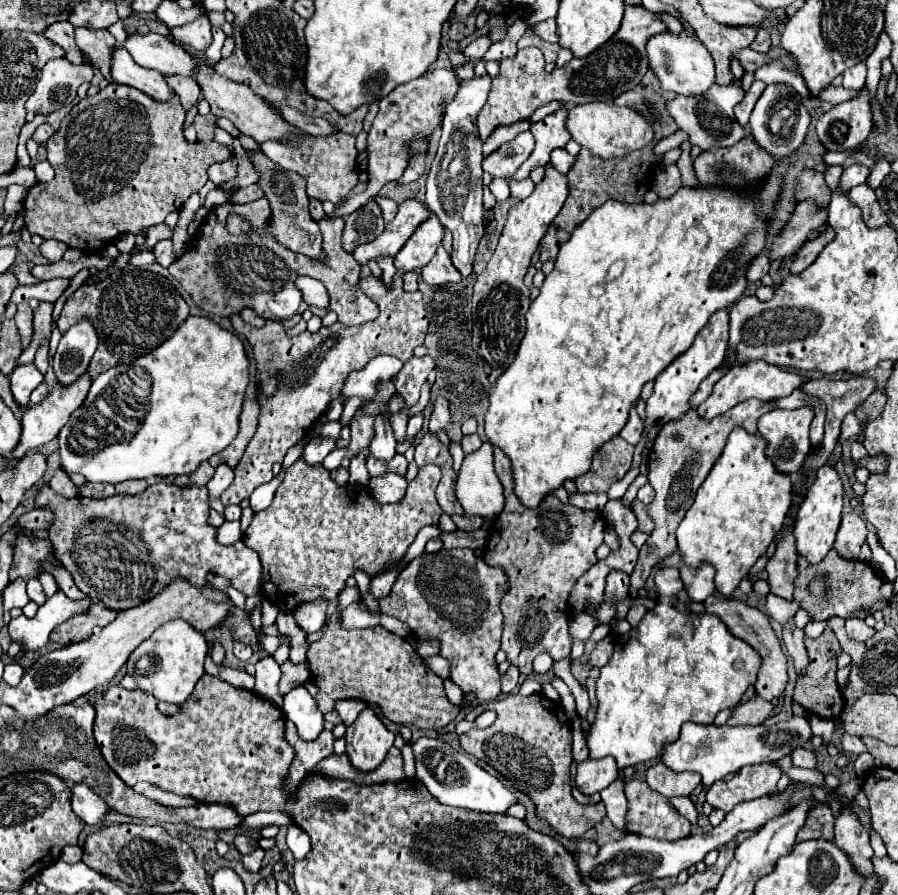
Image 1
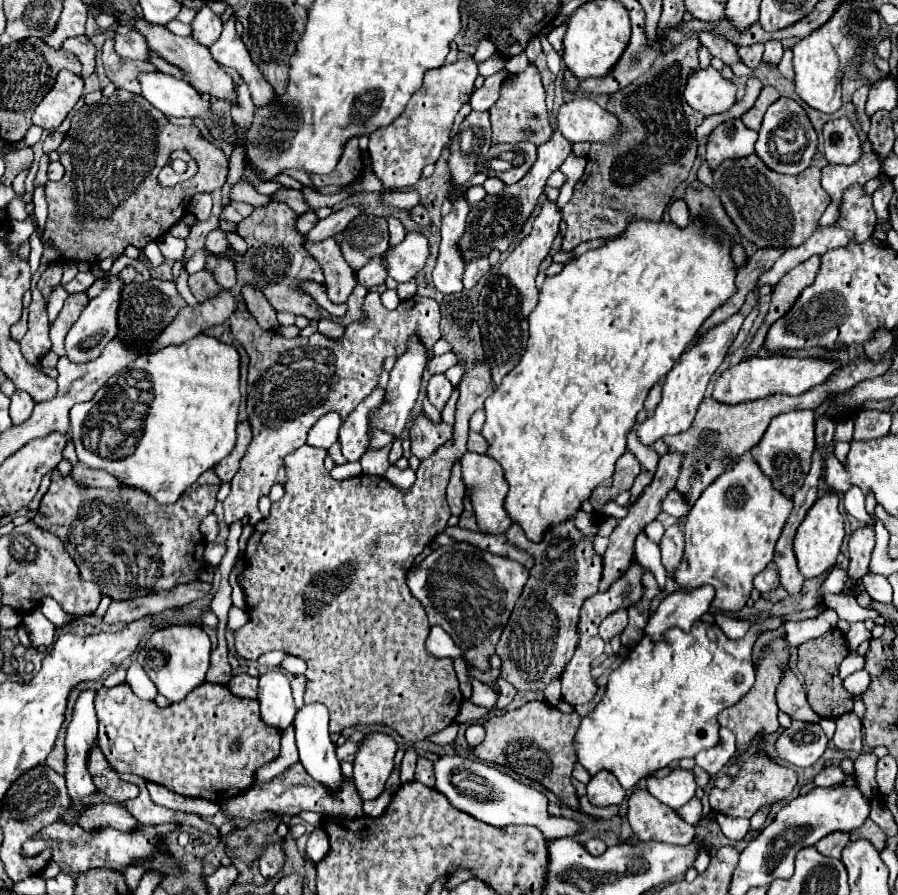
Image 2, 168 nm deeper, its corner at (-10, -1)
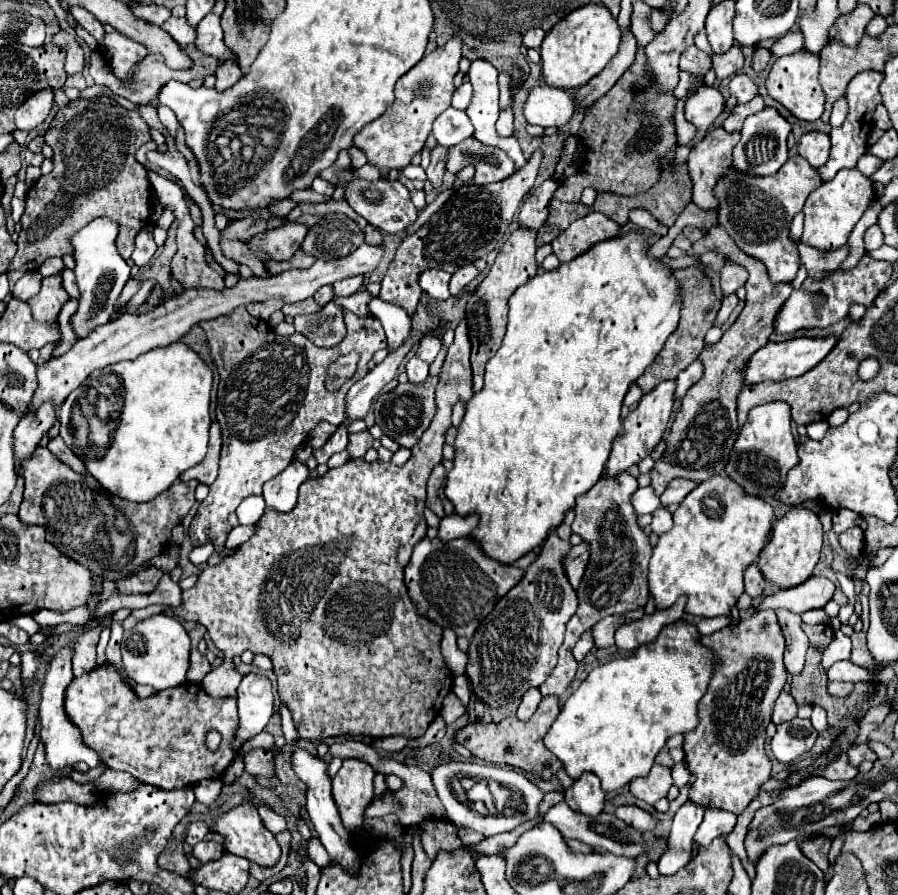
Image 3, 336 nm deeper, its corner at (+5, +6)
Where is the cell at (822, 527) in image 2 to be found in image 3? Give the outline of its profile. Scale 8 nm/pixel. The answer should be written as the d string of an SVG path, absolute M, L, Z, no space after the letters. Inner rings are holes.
M793 507L781 519L775 521L769 543L765 545L765 549L757 561L757 567L759 567L761 575L765 577L765 581L769 581L771 585L775 585L779 589L789 589L789 587L801 585L803 581L807 581L811 577L811 573L819 561L819 555L821 555L821 545L823 545L823 531L821 531L819 517L809 509Z

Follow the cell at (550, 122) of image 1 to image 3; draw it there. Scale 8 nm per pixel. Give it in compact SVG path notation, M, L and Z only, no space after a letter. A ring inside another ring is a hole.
M533 153L533 157L525 163L525 167L507 177L505 181L483 187L471 185L453 193L451 199L415 235L405 237L403 243L397 247L395 259L381 281L379 297L387 303L403 307L407 315L413 317L419 303L417 279L425 269L441 269L455 273L461 265L487 257L487 253L493 251L499 239L505 235L525 193L533 187L539 165L541 153Z

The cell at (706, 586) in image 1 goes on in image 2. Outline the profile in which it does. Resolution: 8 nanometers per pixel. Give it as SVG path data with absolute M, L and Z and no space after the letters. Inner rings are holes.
M708 584L694 590L678 588L660 602L658 610L650 616L644 634L648 634L652 640L662 640L662 634L672 626L684 628L684 632L688 632L694 620L708 612L712 600L714 588Z

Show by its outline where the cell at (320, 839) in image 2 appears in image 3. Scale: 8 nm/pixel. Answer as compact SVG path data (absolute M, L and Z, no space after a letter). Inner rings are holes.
M311 839L309 843L309 857L313 863L317 863L317 867L327 867L329 865L329 855L323 849L323 845L319 845L319 839Z

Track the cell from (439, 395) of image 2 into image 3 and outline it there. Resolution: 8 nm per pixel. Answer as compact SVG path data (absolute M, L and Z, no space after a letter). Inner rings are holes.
M417 355L411 357L405 365L405 371L407 371L407 377L411 383L421 383L427 379L429 375L429 365L425 365L425 361L421 361Z

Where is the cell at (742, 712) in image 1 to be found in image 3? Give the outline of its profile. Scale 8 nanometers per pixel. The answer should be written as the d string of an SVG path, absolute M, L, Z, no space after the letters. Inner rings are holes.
M763 609L733 629L725 627L701 637L701 643L717 653L707 693L697 705L699 725L685 733L685 765L695 777L689 799L703 807L715 807L739 815L757 795L759 785L771 777L771 761L763 749L765 727L773 705L785 687L783 665L785 637L773 609Z

